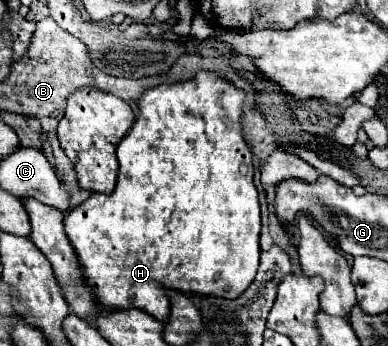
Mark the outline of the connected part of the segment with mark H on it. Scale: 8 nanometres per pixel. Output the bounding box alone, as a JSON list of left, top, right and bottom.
[64,72,260,322]

